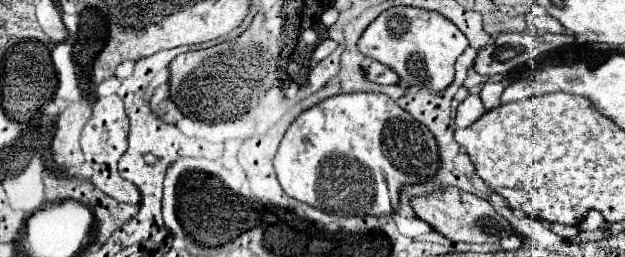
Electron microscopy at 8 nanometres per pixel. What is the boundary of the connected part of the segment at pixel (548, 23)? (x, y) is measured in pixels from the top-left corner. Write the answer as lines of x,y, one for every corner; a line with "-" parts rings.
539,16
533,20
533,26
539,34
547,34
547,32
565,32
565,28
551,16

